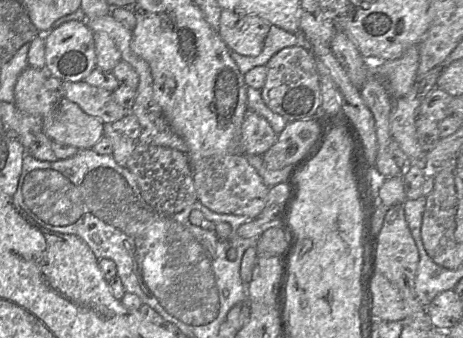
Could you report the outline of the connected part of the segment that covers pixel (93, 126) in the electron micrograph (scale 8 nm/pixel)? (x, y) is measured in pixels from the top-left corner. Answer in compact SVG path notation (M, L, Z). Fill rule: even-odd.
M63 97L56 107L43 117L42 132L52 141L80 149L92 148L103 136L104 123L97 117L84 112L76 103Z

